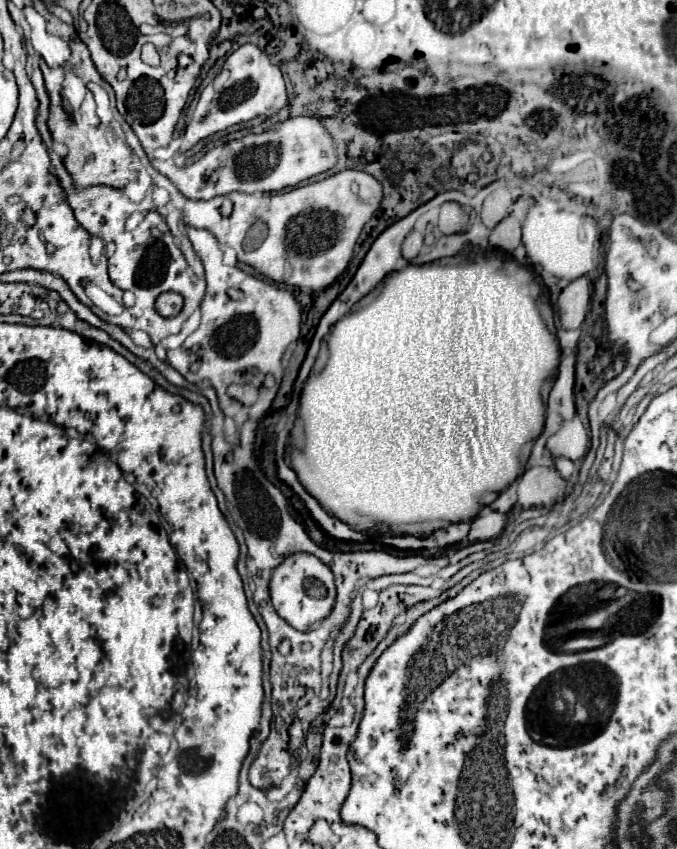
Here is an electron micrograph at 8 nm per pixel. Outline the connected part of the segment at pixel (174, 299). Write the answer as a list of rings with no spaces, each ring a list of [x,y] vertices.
[[[164,292],[164,294],[160,294],[158,300],[156,300],[156,310],[158,310],[158,314],[160,314],[160,316],[166,316],[166,318],[180,314],[182,306],[184,306],[184,298],[182,298],[180,294],[176,294],[176,292]]]

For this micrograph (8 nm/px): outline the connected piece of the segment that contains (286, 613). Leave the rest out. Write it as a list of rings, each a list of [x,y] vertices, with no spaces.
[[[296,552],[296,554],[284,556],[284,560],[272,570],[268,588],[270,588],[272,606],[276,608],[276,612],[286,622],[290,622],[296,630],[306,630],[308,624],[328,616],[336,598],[332,570],[320,558],[308,552]]]

